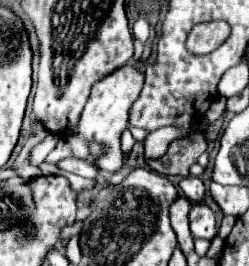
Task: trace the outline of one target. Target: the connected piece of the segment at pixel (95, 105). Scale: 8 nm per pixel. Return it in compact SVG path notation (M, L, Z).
M123 65L119 69L115 69L113 73L105 75L103 79L99 79L89 95L89 101L81 113L81 121L79 121L79 135L77 139L60 139L57 147L49 153L46 162L56 164L59 161L59 155L65 157L79 157L79 159L91 159L89 151L85 151L85 143L89 141L97 141L97 143L105 143L105 147L109 147L109 151L105 151L105 155L101 155L101 159L95 159L95 163L99 165L101 171L109 171L115 173L123 167L123 159L121 159L121 145L119 145L119 137L123 133L123 129L127 127L127 113L129 107L137 101L141 89L143 89L143 81L145 81L145 73L135 67L135 65Z

